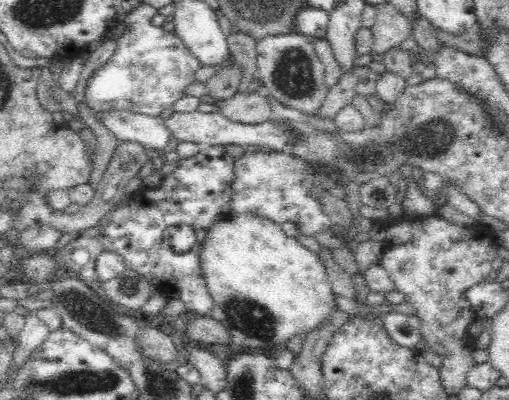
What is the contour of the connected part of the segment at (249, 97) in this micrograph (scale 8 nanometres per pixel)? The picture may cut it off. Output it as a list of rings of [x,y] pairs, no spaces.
[[[236,92],[224,100],[221,114],[233,122],[258,124],[272,119],[272,108],[262,93]]]

